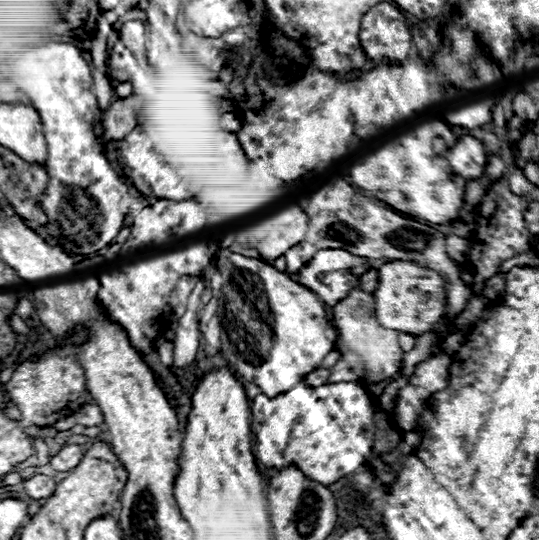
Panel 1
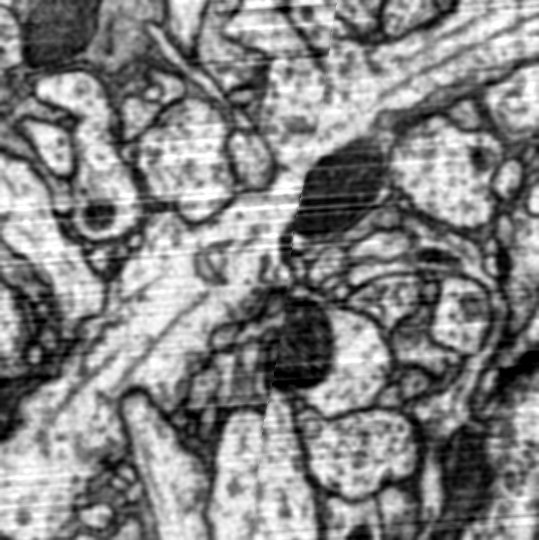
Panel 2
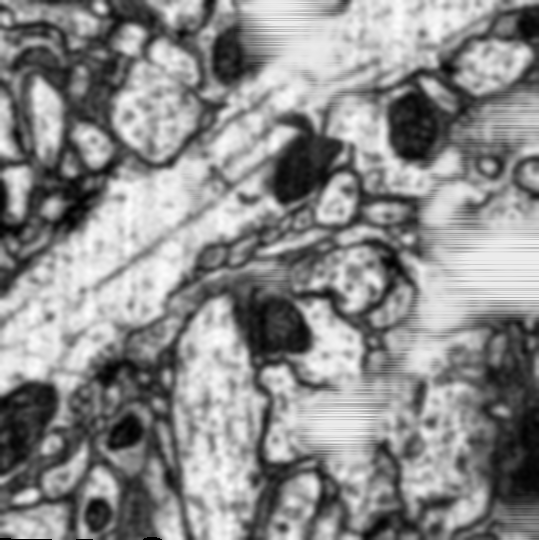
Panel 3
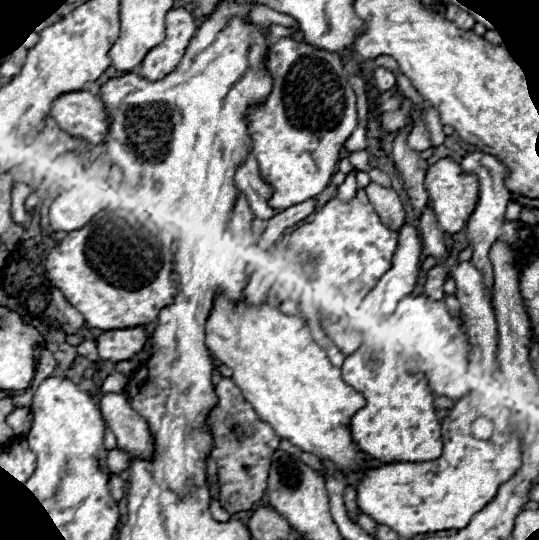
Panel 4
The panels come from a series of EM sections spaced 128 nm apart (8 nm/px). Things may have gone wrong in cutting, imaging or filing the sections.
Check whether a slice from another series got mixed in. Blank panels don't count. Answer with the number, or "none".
none

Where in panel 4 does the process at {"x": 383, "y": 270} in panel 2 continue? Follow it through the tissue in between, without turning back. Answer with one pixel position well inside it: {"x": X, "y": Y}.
{"x": 250, "y": 181}

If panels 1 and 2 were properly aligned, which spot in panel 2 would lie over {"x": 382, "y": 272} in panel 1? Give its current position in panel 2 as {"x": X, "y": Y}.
{"x": 437, "y": 292}

